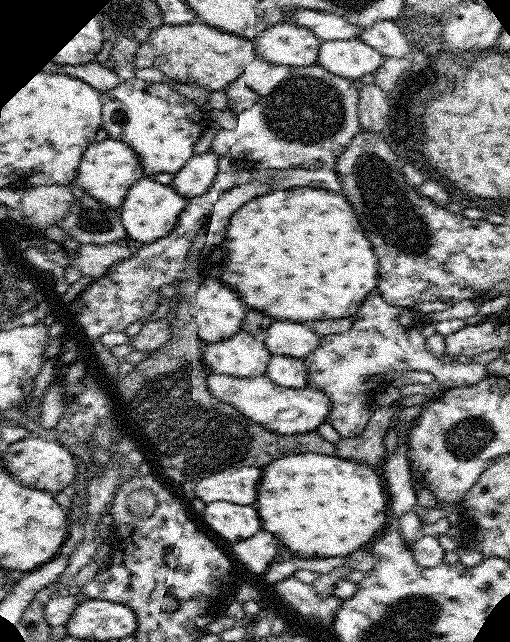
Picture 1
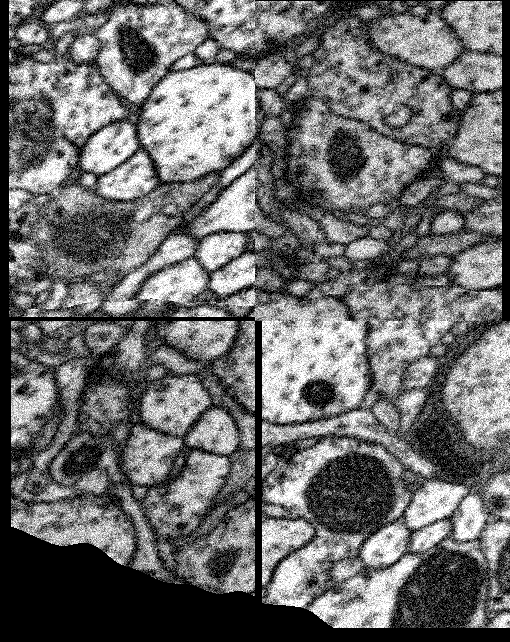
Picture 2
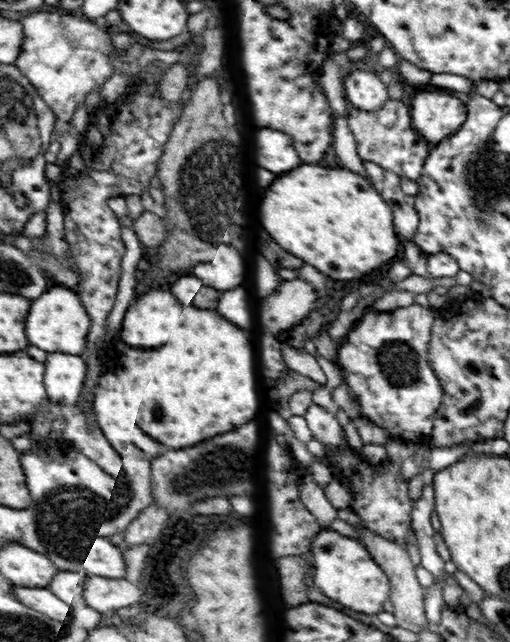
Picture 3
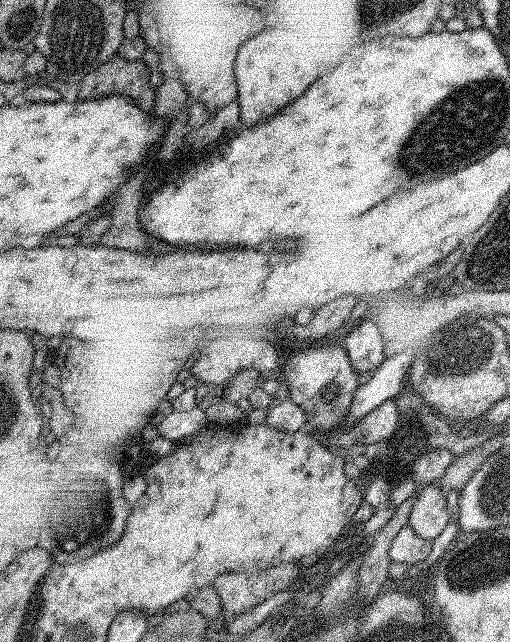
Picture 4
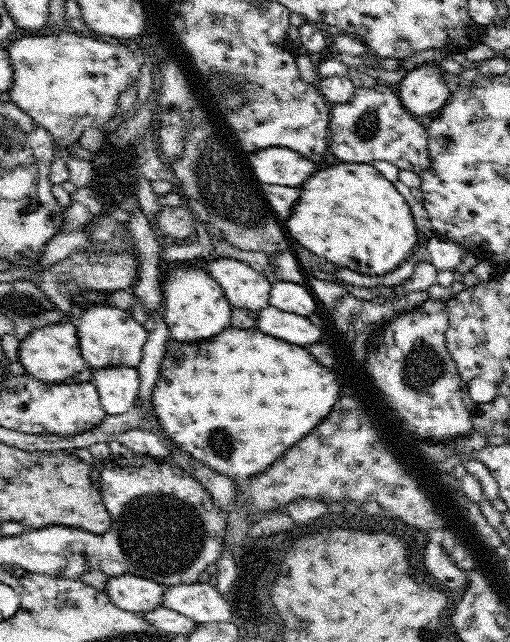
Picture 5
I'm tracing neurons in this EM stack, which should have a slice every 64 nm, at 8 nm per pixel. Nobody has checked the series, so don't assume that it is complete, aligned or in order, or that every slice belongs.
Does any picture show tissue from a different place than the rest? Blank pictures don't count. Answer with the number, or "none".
4

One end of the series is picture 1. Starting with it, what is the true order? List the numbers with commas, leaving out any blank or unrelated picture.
1, 3, 5, 2

